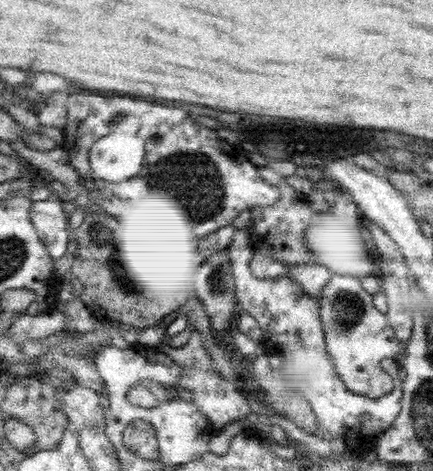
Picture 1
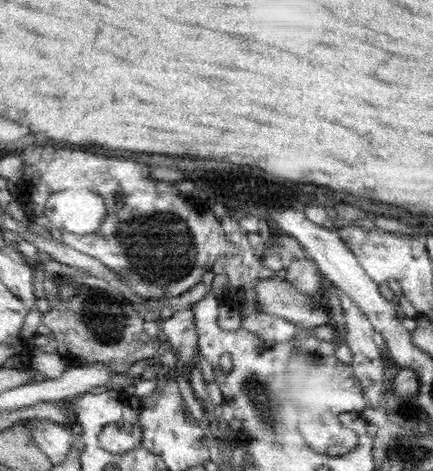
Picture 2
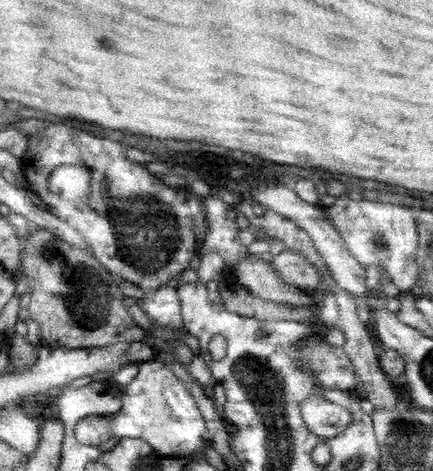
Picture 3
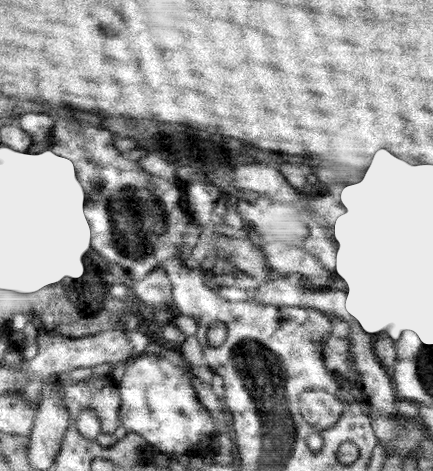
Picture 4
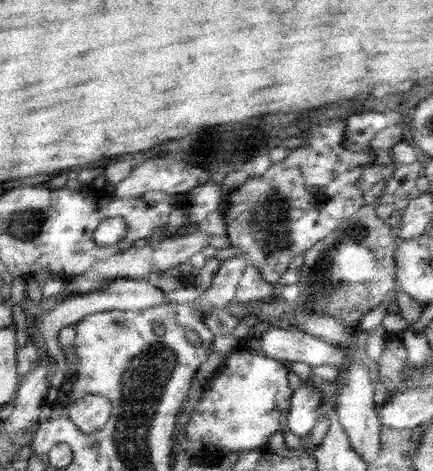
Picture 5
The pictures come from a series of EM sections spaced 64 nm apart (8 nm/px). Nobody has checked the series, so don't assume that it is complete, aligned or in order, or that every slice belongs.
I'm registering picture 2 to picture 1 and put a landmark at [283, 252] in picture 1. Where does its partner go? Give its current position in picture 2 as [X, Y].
[246, 309]

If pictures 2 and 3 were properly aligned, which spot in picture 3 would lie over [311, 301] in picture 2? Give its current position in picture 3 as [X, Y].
[301, 283]

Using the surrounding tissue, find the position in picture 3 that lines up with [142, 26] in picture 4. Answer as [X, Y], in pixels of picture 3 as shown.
[143, 45]

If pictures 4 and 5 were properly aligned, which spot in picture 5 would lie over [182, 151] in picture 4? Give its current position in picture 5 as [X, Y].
[222, 152]

